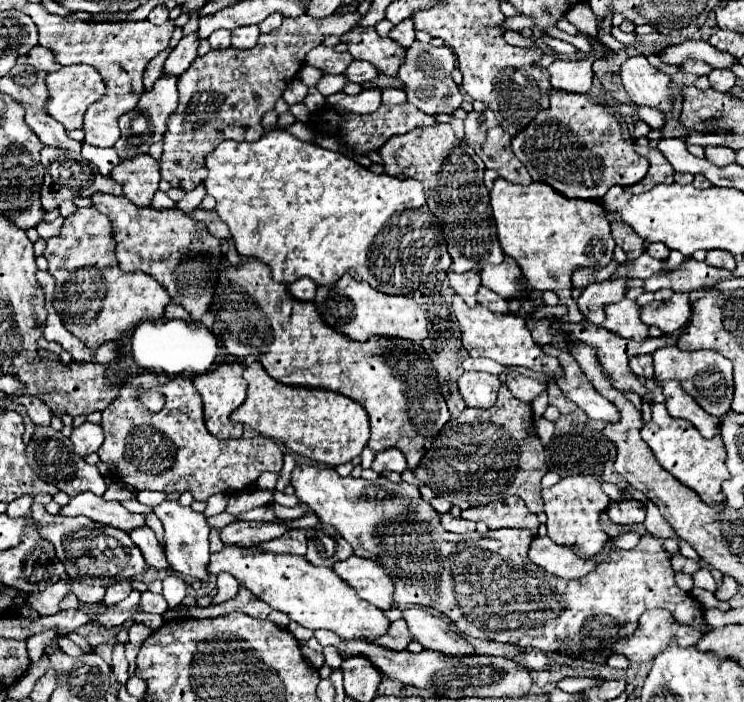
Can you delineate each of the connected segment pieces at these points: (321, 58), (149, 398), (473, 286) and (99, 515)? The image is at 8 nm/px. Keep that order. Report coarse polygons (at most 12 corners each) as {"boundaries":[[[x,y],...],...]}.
{"boundaries":[[[316,46],[306,64],[326,74],[342,74],[354,58],[348,52]],[[142,392],[142,404],[150,412],[160,412],[164,396]],[[448,272],[450,286],[468,306],[476,304],[480,272]],[[80,492],[60,516],[86,516],[124,532],[146,522],[122,502]]]}

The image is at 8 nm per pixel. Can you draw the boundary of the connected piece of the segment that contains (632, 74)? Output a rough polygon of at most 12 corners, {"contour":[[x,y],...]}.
{"contour":[[646,56],[620,66],[630,100],[660,112],[672,110],[670,78]]}

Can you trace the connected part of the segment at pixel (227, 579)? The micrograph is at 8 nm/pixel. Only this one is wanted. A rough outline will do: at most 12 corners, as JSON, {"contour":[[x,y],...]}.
{"contour":[[220,572],[212,604],[228,600],[240,588],[232,574]]}

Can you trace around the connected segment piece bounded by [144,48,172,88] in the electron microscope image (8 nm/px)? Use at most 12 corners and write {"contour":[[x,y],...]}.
{"contour":[[166,48],[146,66],[146,88],[162,74],[164,62],[172,48]]}

